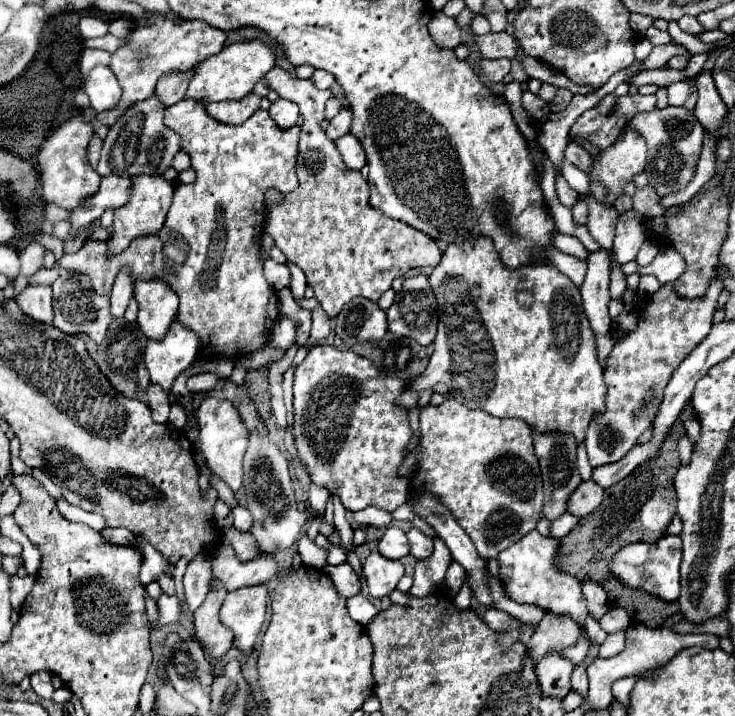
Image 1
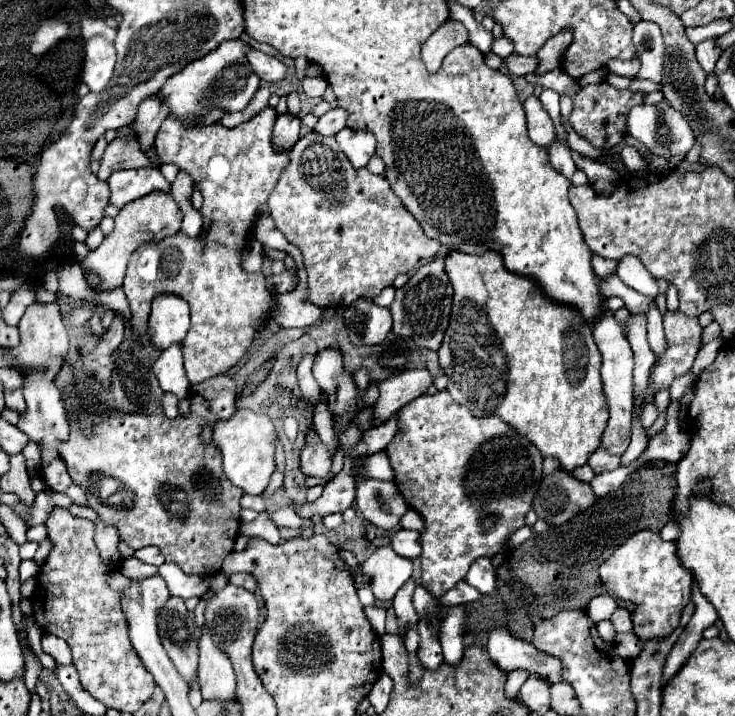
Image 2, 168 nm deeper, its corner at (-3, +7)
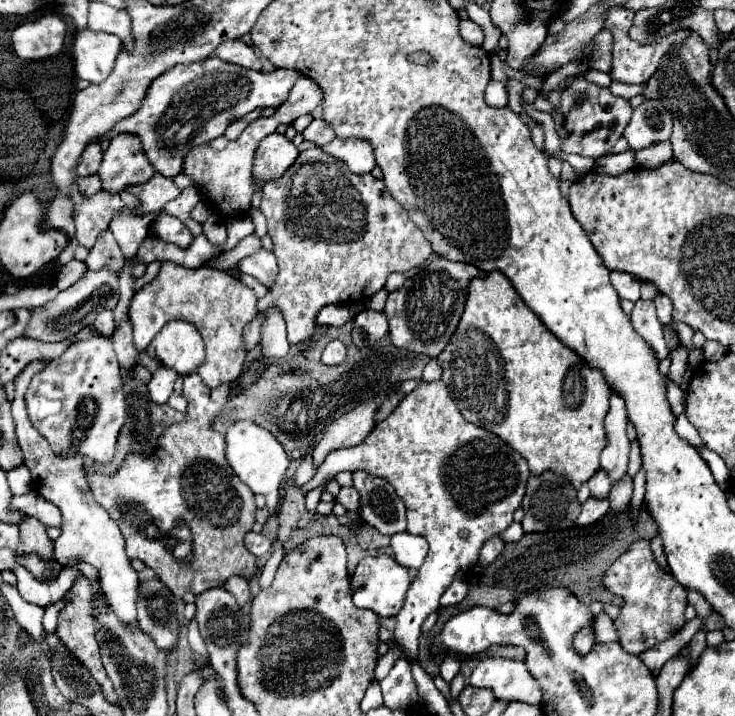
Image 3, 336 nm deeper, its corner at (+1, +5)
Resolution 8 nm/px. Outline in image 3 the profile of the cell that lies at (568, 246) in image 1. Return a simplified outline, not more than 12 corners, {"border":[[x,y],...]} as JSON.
{"border":[[611,273],[611,283],[621,299],[639,301],[641,281],[637,277]]}

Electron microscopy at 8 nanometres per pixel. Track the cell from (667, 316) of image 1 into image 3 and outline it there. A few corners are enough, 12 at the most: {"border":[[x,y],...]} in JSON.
{"border":[[599,469],[589,479],[591,497],[609,497],[609,477]]}

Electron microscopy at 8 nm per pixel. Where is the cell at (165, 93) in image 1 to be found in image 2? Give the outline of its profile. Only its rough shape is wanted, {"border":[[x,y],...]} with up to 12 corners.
{"border":[[151,95],[139,107],[135,131],[151,147],[169,105]]}

